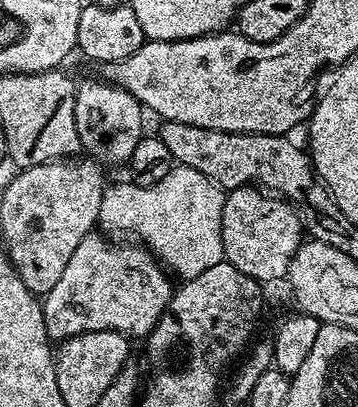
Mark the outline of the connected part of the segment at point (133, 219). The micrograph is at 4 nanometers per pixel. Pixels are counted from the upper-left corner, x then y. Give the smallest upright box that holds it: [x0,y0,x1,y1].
[98,164,224,280]

